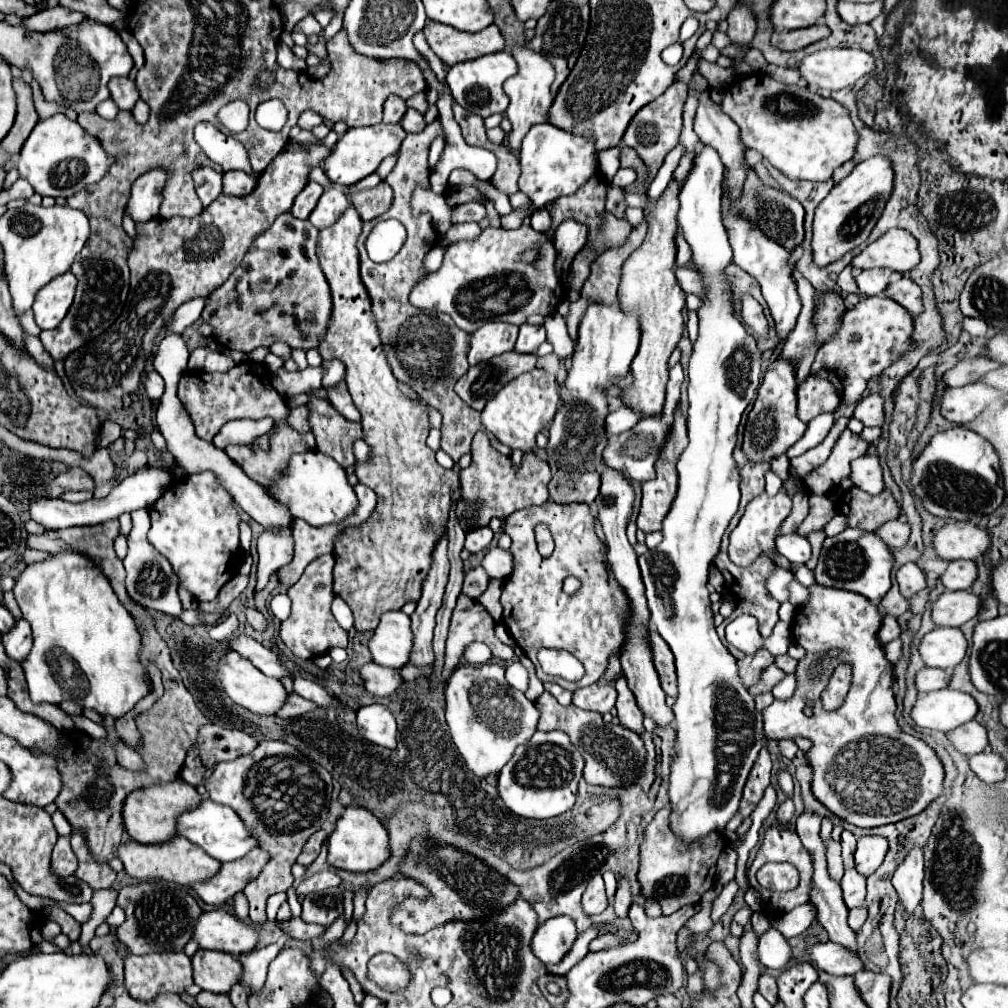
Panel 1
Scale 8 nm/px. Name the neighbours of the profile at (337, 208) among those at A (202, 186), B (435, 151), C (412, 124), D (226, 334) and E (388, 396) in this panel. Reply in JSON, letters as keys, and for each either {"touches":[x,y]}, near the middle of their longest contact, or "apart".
{"A":"apart","B":"apart","C":"apart","D":{"touches":[313,224]},"E":{"touches":[336,220]}}

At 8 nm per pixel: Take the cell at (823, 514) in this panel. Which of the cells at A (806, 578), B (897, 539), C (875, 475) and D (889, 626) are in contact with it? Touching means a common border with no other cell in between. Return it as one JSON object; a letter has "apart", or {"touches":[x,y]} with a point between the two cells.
{"A":"apart","B":"apart","C":"apart","D":"apart"}

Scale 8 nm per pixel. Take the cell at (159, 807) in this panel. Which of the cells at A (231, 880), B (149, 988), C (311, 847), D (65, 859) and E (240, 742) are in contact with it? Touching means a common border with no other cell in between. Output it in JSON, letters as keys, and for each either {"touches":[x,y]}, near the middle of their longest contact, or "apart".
{"A":"apart","B":"apart","C":"apart","D":"apart","E":{"touches":[186,782]}}

